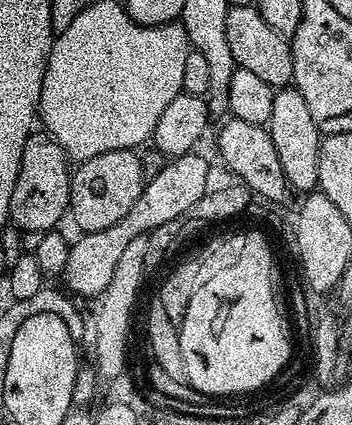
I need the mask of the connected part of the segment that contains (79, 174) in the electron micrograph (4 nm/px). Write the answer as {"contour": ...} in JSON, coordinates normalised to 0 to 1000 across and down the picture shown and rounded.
{"contour":[[[327,351],[315,360],[281,360],[281,369],[259,369],[256,374],[227,376],[205,395],[196,416],[196,494],[193,504],[207,506],[207,515],[233,536],[233,546],[304,539],[304,529],[327,529],[349,511],[361,511],[361,501],[384,473],[395,473],[395,459],[406,454],[418,428],[418,400],[401,386],[401,374],[389,367],[386,353],[352,355],[349,351]]]}

